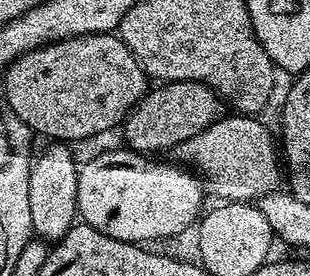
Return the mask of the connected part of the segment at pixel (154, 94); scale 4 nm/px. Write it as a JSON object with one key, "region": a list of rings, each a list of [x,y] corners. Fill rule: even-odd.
{"region":[[[166,82],[152,87],[130,110],[123,123],[124,145],[146,156],[156,150],[172,151],[179,144],[191,140],[199,132],[211,128],[226,117],[227,106],[221,97],[202,82]]]}

